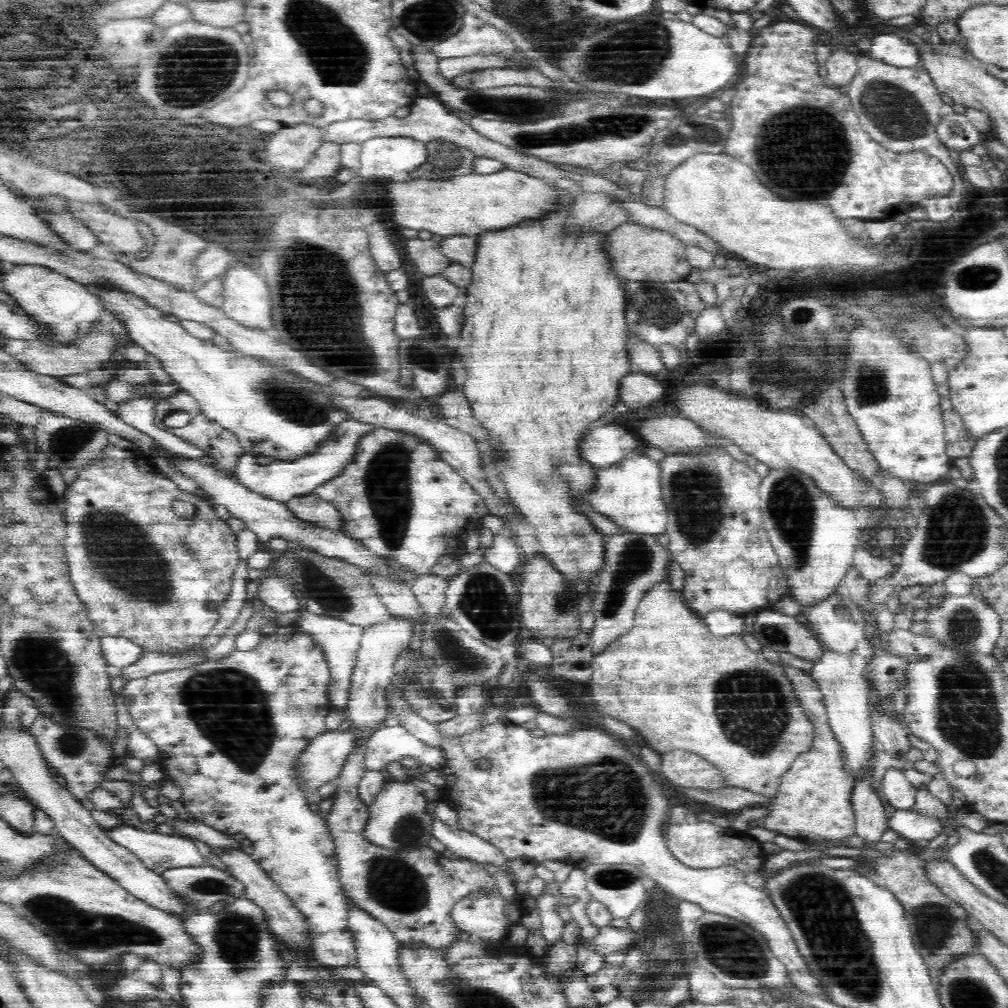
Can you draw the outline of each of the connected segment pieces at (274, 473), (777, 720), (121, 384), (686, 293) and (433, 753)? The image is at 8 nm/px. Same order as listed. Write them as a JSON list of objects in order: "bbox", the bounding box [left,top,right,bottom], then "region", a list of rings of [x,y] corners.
[{"bbox":[233,419,371,503],"region":[[[351,419],[342,422],[336,426],[336,432],[328,442],[322,444],[320,450],[307,455],[300,460],[284,461],[273,460],[269,464],[259,464],[254,454],[250,451],[244,451],[237,456],[233,477],[242,484],[248,491],[256,495],[264,496],[270,500],[283,503],[285,500],[296,495],[309,496],[314,493],[314,488],[330,480],[332,475],[346,462],[349,461],[353,453],[353,446],[358,435],[361,435],[371,425]]]},{"bbox":[590,582,815,794],"region":[[[669,582],[652,588],[644,600],[638,604],[633,618],[632,628],[621,634],[616,640],[610,641],[599,651],[592,653],[590,658],[592,674],[590,685],[592,685],[592,698],[600,704],[603,714],[612,716],[614,720],[626,722],[638,733],[642,733],[648,739],[648,746],[657,752],[673,748],[688,748],[700,753],[710,761],[718,764],[724,773],[728,775],[728,783],[734,787],[744,787],[752,791],[764,794],[776,794],[780,786],[780,780],[791,767],[791,764],[813,746],[815,728],[811,720],[806,716],[802,701],[796,694],[796,688],[792,687],[792,679],[786,675],[784,666],[776,664],[774,660],[768,660],[760,650],[752,650],[750,646],[738,634],[724,634],[717,636],[710,631],[710,626],[704,621],[702,614],[690,608],[682,595],[682,591],[672,589]]]},{"bbox":[91,376,165,408],"region":[[[112,376],[108,378],[106,382],[91,387],[91,392],[98,388],[100,392],[104,392],[105,399],[114,402],[114,404],[130,405],[137,401],[150,401],[154,403],[154,408],[162,403],[165,398],[161,396],[160,391],[161,384],[159,382],[130,382],[130,380],[124,380],[124,378],[118,378],[118,376]]]},{"bbox":[626,279,706,347],"region":[[[686,279],[668,282],[629,280],[626,289],[628,289],[626,320],[630,325],[631,335],[640,336],[657,347],[660,344],[674,344],[678,347],[685,343],[687,336],[694,331],[700,311],[706,306],[698,292],[698,286]]]},{"bbox":[363,725,443,772],"region":[[[406,725],[380,726],[368,736],[363,754],[363,767],[368,772],[385,771],[390,761],[400,760],[402,756],[414,756],[427,769],[441,768],[443,750],[427,748]]]}]

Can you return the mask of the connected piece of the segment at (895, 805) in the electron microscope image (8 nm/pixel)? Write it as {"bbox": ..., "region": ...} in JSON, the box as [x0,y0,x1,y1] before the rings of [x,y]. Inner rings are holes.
{"bbox":[880,768,916,811],"region":[[[892,768],[886,771],[881,782],[880,794],[886,800],[889,811],[910,810],[916,806],[913,786],[900,770]]]}

